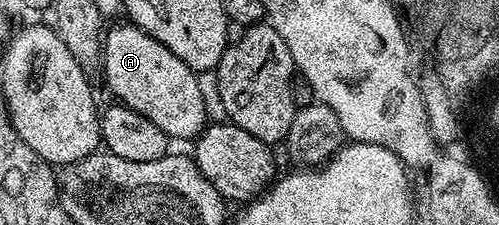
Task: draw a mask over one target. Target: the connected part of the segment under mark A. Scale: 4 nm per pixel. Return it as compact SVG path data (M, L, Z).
M122 21L118 27L111 28L110 26L104 32L99 67L101 71L105 70L105 83L109 86L110 93L118 95L121 98L118 100L135 113L143 113L143 117L155 121L155 125L159 125L159 129L163 129L163 133L168 135L170 140L189 139L189 141L193 141L205 130L207 116L203 93L199 89L197 80L198 72L183 65L183 61L179 61L179 57L175 57L175 53L171 53L171 49L167 49L167 45L159 45L159 41L155 41L155 37L143 33L143 29L134 27L128 21Z

